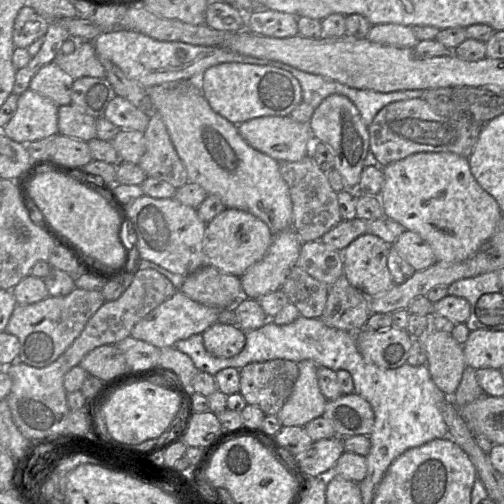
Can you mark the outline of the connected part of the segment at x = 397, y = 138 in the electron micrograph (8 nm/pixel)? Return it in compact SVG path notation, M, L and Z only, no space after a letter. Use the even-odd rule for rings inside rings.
M422 98L392 102L383 107L368 126L370 151L380 167L420 152L451 152L468 158L483 126L473 121L457 121L441 116Z

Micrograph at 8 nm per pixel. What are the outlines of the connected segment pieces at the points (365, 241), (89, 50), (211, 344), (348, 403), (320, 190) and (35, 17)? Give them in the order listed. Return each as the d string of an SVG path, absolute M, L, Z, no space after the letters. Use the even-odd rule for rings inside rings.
M366 233L354 239L343 251L343 275L368 298L380 295L395 284L387 260L391 244Z
M79 41L78 47L71 54L59 53L53 63L74 80L81 77L105 78L106 70L101 64L93 45L90 41Z
M216 322L202 335L205 349L218 358L236 356L246 344L246 332L238 326Z
M355 393L328 400L322 416L331 422L335 437L369 436L374 428L375 415L370 403Z
M312 155L297 162L280 161L278 164L292 201L292 228L302 242L320 240L325 233L342 221L337 193L332 189L327 173L318 167Z
M24 6L18 12L12 33L13 43L16 48L27 48L36 39L45 35L49 23L32 7Z

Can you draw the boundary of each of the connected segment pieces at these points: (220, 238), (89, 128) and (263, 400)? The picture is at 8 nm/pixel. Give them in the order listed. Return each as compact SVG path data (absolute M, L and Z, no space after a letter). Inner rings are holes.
M227 208L206 224L203 237L206 264L241 277L251 265L264 257L273 236L268 225L258 217L239 209Z
M72 104L58 108L58 132L61 135L88 142L97 138L96 121L97 118Z
M274 359L253 362L239 370L240 391L247 404L261 409L265 415L276 415L290 397L299 375L297 363L291 360Z

